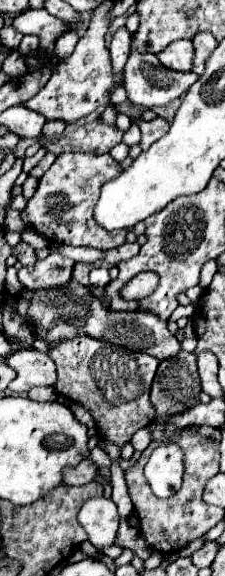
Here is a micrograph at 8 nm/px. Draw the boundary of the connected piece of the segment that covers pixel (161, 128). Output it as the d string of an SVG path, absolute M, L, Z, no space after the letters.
M158 116L156 120L150 120L150 122L138 118L136 124L138 124L138 128L142 130L142 150L148 150L148 148L150 148L156 140L160 140L160 138L168 132L168 128L170 128L170 124L168 124L164 118L160 118L160 116Z

